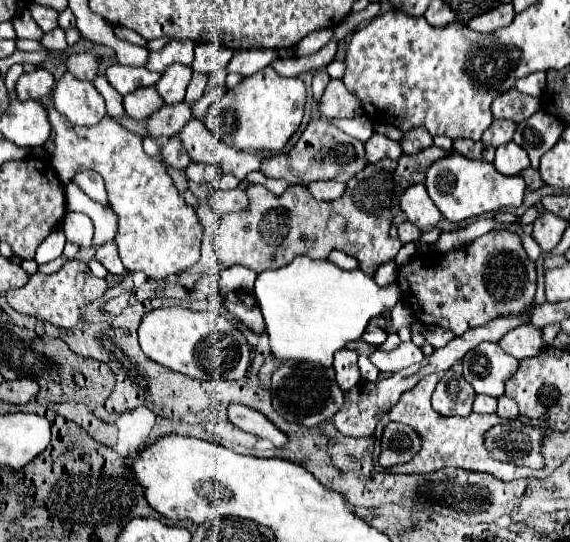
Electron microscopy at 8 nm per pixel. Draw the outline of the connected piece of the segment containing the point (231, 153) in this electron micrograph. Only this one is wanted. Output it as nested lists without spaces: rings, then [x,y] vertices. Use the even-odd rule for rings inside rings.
[[[191,119],[179,133],[177,133],[183,149],[189,153],[191,161],[199,163],[213,163],[223,169],[223,173],[239,175],[239,181],[245,179],[247,173],[259,171],[261,159],[253,153],[239,151],[235,147],[227,147],[221,143],[203,123]]]

